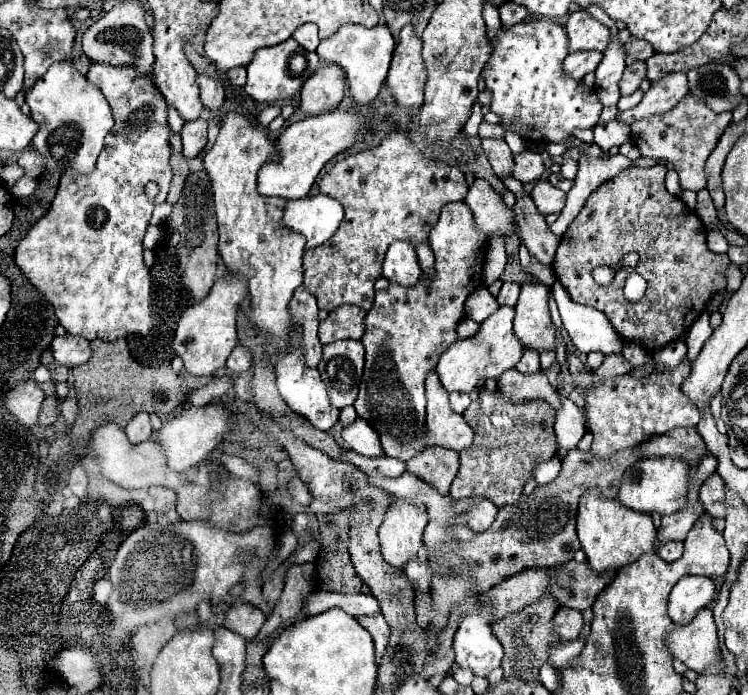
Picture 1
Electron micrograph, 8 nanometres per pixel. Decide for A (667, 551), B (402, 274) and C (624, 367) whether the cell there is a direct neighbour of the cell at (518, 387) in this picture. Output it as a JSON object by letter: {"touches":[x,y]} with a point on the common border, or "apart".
{"A":"apart","B":"apart","C":"apart"}

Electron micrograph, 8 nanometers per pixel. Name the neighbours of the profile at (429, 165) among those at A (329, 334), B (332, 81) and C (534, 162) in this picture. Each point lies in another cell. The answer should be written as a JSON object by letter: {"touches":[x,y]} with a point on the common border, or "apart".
{"A":{"touches":[349,304]},"B":"apart","C":"apart"}

